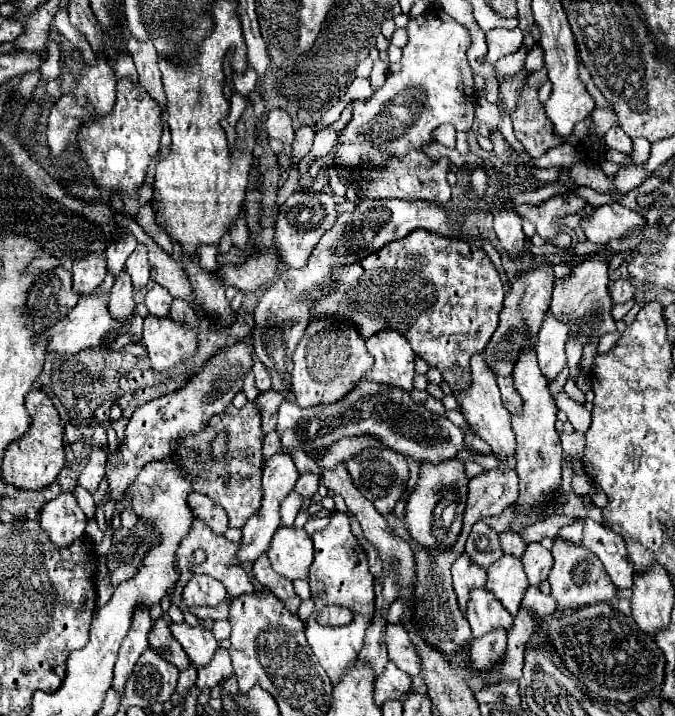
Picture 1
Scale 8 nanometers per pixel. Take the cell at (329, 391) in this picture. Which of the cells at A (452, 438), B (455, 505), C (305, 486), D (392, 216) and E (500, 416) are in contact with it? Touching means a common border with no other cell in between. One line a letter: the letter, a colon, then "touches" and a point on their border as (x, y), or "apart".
A: touches (327, 403)
B: apart
C: apart
D: touches (294, 351)
E: apart

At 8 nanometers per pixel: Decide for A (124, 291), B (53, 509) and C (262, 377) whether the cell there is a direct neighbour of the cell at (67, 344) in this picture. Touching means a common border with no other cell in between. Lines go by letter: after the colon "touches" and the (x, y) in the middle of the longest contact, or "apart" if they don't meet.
A: touches (114, 317)
B: apart
C: apart

